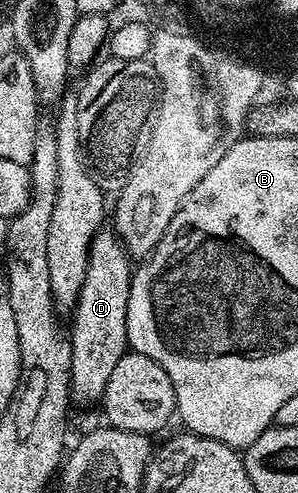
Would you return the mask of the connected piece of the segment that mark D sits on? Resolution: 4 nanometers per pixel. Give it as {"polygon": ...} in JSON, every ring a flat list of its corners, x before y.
{"polygon":[[102,228,93,237,89,248,87,279,79,291,76,309,72,310,73,333,68,338,71,343,71,383,69,391,74,402,100,402,105,395,107,379,115,371,115,363,123,359,129,349,127,339,127,299,135,272,125,244,112,228]]}

